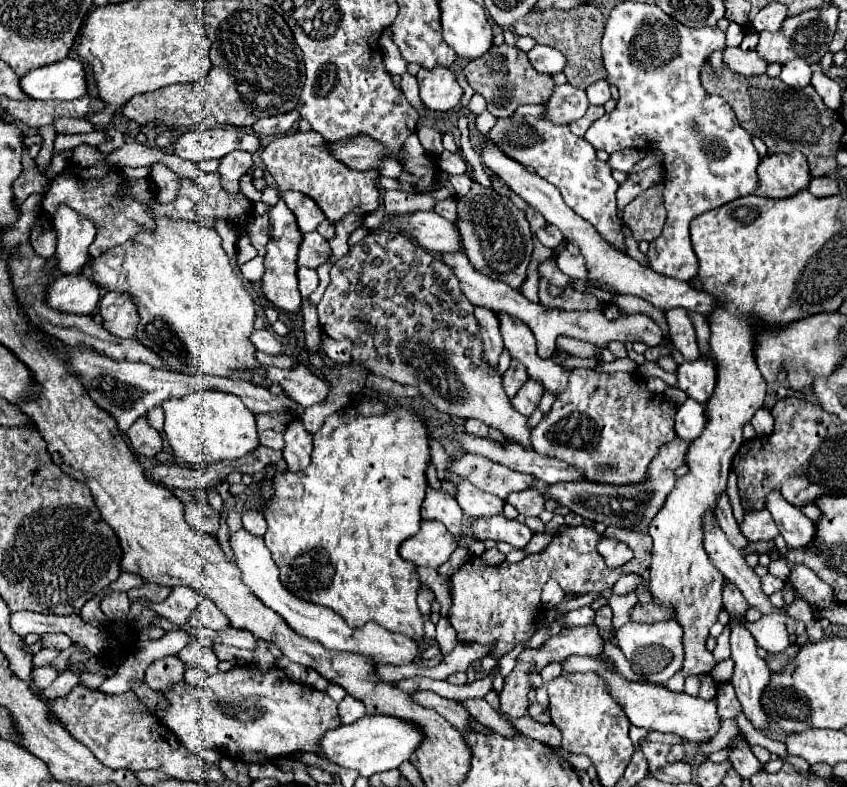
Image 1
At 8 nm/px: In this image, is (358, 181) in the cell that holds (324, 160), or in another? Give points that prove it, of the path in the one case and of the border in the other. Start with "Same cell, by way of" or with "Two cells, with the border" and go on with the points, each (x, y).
Same cell, by way of (343, 170)

